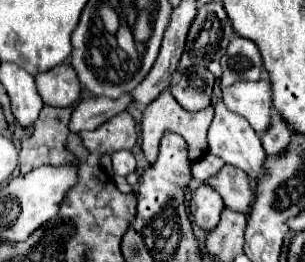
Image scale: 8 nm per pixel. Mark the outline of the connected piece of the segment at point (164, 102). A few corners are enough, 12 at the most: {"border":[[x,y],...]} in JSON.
{"border":[[164,91],[142,113],[142,151],[156,163],[164,131],[186,137],[188,159],[208,151],[212,109],[182,111]]}

